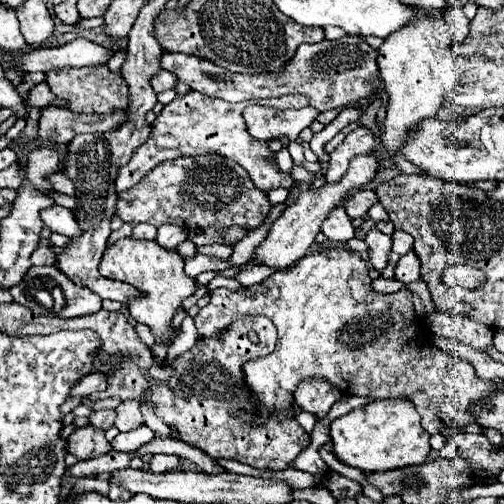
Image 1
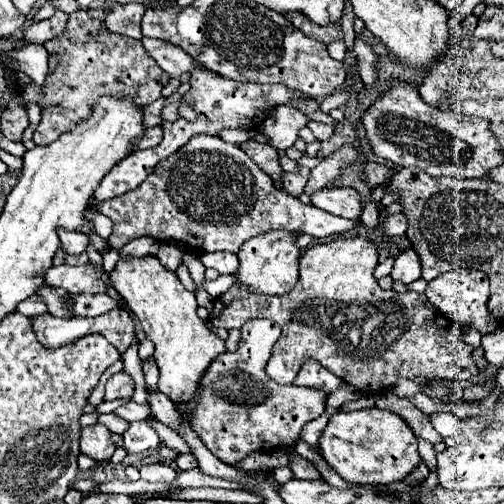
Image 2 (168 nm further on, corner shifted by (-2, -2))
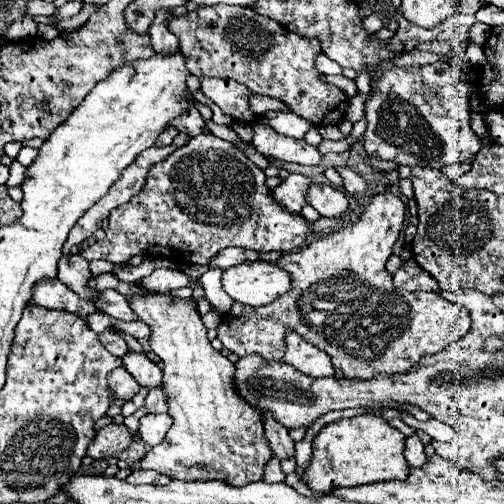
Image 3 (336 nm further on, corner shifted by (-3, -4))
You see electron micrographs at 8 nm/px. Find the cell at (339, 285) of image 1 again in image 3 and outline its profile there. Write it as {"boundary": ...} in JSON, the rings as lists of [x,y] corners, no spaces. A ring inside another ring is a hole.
{"boundary":[[[375,194],[365,204],[361,216],[351,222],[351,226],[331,232],[299,252],[283,254],[277,262],[279,268],[289,272],[291,288],[285,296],[273,300],[273,304],[265,304],[259,308],[245,306],[235,302],[229,314],[221,316],[221,324],[217,328],[217,338],[223,342],[223,348],[237,354],[237,348],[253,348],[253,354],[259,354],[265,360],[281,360],[285,354],[283,336],[291,328],[301,334],[305,340],[321,348],[331,356],[333,368],[341,370],[345,378],[373,378],[375,374],[401,374],[409,372],[411,366],[419,362],[425,354],[435,354],[443,350],[447,344],[459,340],[469,332],[471,320],[469,310],[463,304],[453,304],[441,298],[435,292],[401,292],[393,286],[391,274],[385,264],[393,254],[393,246],[403,228],[405,206],[395,194]]]}

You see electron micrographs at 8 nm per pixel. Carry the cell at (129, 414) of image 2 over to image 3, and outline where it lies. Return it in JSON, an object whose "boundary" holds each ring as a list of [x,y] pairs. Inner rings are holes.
{"boundary":[[[157,386],[149,392],[149,396],[145,398],[145,408],[147,412],[167,412],[167,400],[165,400],[165,392],[163,386]]]}

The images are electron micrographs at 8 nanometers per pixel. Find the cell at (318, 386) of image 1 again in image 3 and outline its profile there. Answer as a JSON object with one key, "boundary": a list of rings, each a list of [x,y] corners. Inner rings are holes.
{"boundary":[[[291,330],[289,334],[285,334],[285,344],[287,344],[287,352],[283,356],[283,362],[289,362],[299,372],[311,378],[331,376],[335,372],[329,356],[323,350],[309,344],[307,340],[303,340],[297,332]]]}

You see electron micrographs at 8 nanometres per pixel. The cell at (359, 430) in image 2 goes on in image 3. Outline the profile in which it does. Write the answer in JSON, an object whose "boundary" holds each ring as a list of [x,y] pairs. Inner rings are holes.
{"boundary":[[[361,414],[349,420],[327,424],[313,440],[313,456],[301,480],[319,494],[331,494],[333,488],[359,486],[385,480],[405,480],[409,464],[403,456],[405,436],[391,428],[385,418]]]}

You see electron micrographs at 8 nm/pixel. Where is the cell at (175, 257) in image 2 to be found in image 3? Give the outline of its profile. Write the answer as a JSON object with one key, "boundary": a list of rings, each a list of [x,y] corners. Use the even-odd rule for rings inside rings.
{"boundary":[[[159,268],[155,270],[151,276],[145,276],[137,282],[139,286],[143,286],[145,290],[153,292],[153,294],[167,294],[171,290],[177,290],[181,286],[193,286],[197,284],[195,280],[191,280],[187,274],[181,274],[179,270],[167,270],[167,268]]]}

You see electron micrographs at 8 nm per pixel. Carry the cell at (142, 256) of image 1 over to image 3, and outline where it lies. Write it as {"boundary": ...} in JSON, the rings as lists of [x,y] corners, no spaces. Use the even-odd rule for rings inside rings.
{"boundary":[[[145,292],[141,298],[129,298],[133,312],[151,328],[151,350],[163,360],[163,386],[169,396],[169,414],[173,416],[173,426],[169,428],[165,440],[157,446],[153,446],[145,458],[139,462],[139,468],[143,470],[157,470],[173,480],[223,480],[227,484],[245,486],[251,482],[263,480],[265,464],[271,458],[269,442],[265,440],[263,422],[259,408],[253,408],[247,404],[233,380],[235,366],[229,362],[221,352],[217,352],[209,338],[207,328],[201,324],[201,316],[197,312],[197,302],[193,300],[181,300],[173,298],[169,294],[149,294]]]}

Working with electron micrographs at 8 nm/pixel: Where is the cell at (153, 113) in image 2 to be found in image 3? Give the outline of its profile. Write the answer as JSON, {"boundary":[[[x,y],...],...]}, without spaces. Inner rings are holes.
{"boundary":[[[191,108],[191,112],[187,112],[185,116],[179,116],[175,120],[171,120],[173,126],[179,128],[179,132],[185,132],[189,138],[197,136],[203,132],[203,126],[205,126],[205,120],[201,118],[199,110],[197,108]]]}

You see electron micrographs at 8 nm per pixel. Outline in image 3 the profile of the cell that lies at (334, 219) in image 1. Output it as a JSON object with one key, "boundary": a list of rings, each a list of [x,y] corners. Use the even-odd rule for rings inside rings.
{"boundary":[[[199,134],[149,170],[147,182],[141,192],[137,192],[127,204],[121,204],[109,214],[105,238],[89,246],[81,256],[87,262],[103,258],[113,264],[127,264],[129,258],[137,254],[163,256],[189,264],[209,264],[209,260],[213,260],[217,252],[229,246],[249,248],[257,252],[291,252],[299,248],[309,234],[311,224],[307,220],[303,220],[299,214],[293,216],[285,212],[273,200],[269,188],[265,186],[265,174],[259,166],[255,166],[231,142],[221,140],[213,134]]]}

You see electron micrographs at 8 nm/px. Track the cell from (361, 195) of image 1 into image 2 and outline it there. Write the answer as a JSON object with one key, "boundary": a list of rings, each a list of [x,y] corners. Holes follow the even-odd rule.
{"boundary":[[[324,188],[314,192],[310,198],[314,206],[342,218],[358,220],[362,212],[362,196],[354,188]]]}

